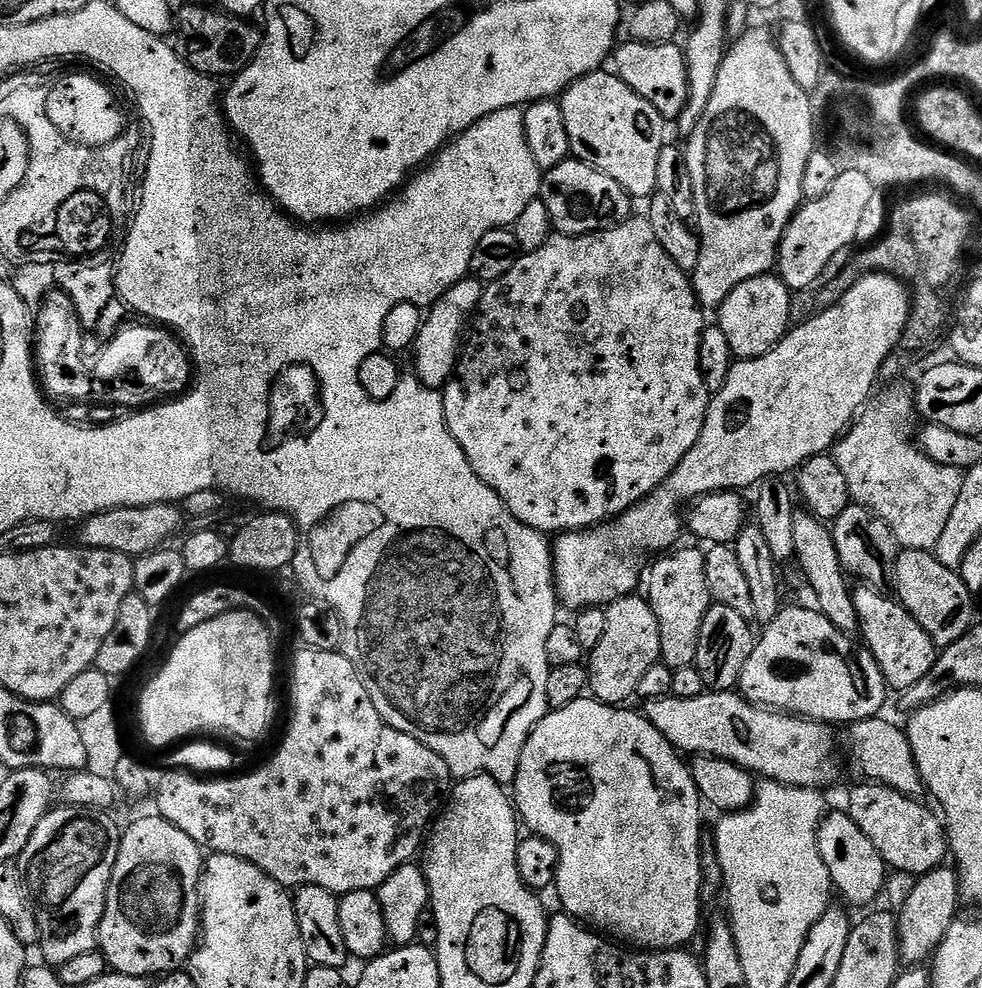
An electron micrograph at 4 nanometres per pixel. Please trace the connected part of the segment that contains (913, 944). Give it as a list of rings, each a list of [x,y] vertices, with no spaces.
[[[941,866],[932,872],[927,872],[925,876],[919,877],[910,894],[906,898],[904,907],[898,912],[898,927],[900,930],[900,954],[903,963],[908,966],[920,966],[925,963],[935,953],[937,946],[946,938],[946,930],[950,930],[952,921],[957,919],[956,907],[961,907],[960,879],[956,876],[956,869],[952,866]]]

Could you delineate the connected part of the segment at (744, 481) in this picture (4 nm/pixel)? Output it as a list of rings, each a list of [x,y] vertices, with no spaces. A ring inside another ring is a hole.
[[[871,272],[856,281],[850,290],[846,290],[845,296],[838,303],[817,311],[816,315],[797,323],[800,324],[797,328],[795,325],[785,332],[782,339],[766,354],[753,360],[736,360],[722,390],[715,392],[708,401],[708,413],[698,442],[694,442],[690,454],[686,454],[686,458],[678,462],[678,466],[664,479],[663,484],[657,486],[645,500],[638,501],[611,522],[555,537],[556,544],[554,540],[551,549],[552,575],[557,597],[563,603],[565,600],[572,610],[579,610],[607,606],[623,596],[633,595],[639,589],[636,587],[639,584],[641,587],[642,584],[644,559],[651,552],[664,554],[677,547],[676,539],[679,538],[680,531],[683,533],[686,528],[682,519],[682,509],[685,506],[712,492],[731,492],[748,487],[751,489],[759,485],[761,480],[780,478],[788,474],[784,472],[795,473],[810,458],[825,455],[857,419],[861,409],[869,403],[868,395],[871,394],[872,387],[878,384],[880,368],[898,347],[911,310],[910,288],[903,279],[887,272]],[[880,288],[893,288],[896,313],[891,316],[884,312],[875,320],[868,311],[882,307],[888,300],[887,294]]]

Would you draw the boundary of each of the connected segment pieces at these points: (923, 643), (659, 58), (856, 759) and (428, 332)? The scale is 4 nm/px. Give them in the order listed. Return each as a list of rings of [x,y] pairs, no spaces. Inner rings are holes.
[[[860,586],[860,589],[855,589],[852,592],[852,601],[860,619],[859,635],[864,636],[865,641],[863,640],[863,643],[878,662],[889,689],[903,690],[914,686],[914,682],[922,682],[922,678],[926,678],[926,674],[930,674],[930,670],[936,664],[938,649],[926,634],[926,630],[922,630],[922,626],[918,626],[918,622],[914,622],[912,615],[900,605],[900,601],[891,595],[888,595],[889,597],[883,596],[880,591],[881,589],[876,586]]]
[[[629,39],[627,43],[621,43],[615,49],[615,75],[619,76],[622,82],[626,82],[626,86],[630,86],[634,94],[646,98],[646,102],[650,102],[650,106],[654,106],[654,110],[658,110],[658,114],[664,117],[665,121],[679,121],[688,101],[688,71],[683,47],[676,42],[640,44]]]
[[[885,718],[859,720],[857,724],[847,725],[848,756],[852,764],[861,772],[861,777],[869,781],[884,784],[888,788],[898,790],[904,796],[920,798],[926,789],[920,779],[920,771],[916,769],[916,759],[912,756],[912,746],[908,742],[907,731]]]
[[[465,278],[450,290],[446,290],[446,294],[427,309],[424,325],[420,327],[418,338],[410,349],[410,357],[412,356],[413,362],[416,363],[416,376],[426,387],[440,390],[451,380],[452,373],[456,370],[456,361],[462,351],[462,337],[465,335],[466,325],[480,307],[484,290],[485,285],[481,281]]]

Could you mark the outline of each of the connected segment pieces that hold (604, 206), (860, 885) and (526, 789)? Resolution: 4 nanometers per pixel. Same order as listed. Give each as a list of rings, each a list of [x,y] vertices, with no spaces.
[[[575,158],[563,160],[541,175],[538,199],[546,202],[552,227],[562,236],[589,236],[591,232],[603,232],[606,228],[623,224],[633,215],[633,197],[622,190],[614,178],[606,178],[606,174]]]
[[[829,811],[820,822],[816,832],[818,850],[822,854],[822,862],[826,862],[826,870],[830,870],[832,887],[848,904],[868,904],[875,896],[884,891],[886,865],[883,858],[874,850],[874,842],[862,834],[858,822],[849,816],[847,811]]]
[[[581,698],[570,702],[570,706],[551,709],[548,715],[542,718],[542,722],[538,722],[538,726],[534,726],[534,730],[522,750],[522,758],[518,762],[514,781],[514,789],[516,788],[514,807],[523,827],[525,824],[531,835],[541,836],[543,840],[550,842],[560,851],[554,892],[560,895],[560,904],[564,907],[561,909],[567,915],[625,945],[635,946],[640,950],[684,948],[695,938],[696,931],[699,928],[701,931],[702,928],[702,920],[700,924],[700,912],[702,913],[700,902],[700,883],[702,882],[700,808],[702,809],[702,797],[696,788],[691,767],[680,761],[683,760],[681,753],[677,752],[670,741],[639,711],[627,712],[628,710],[624,706],[604,704],[595,698]]]

